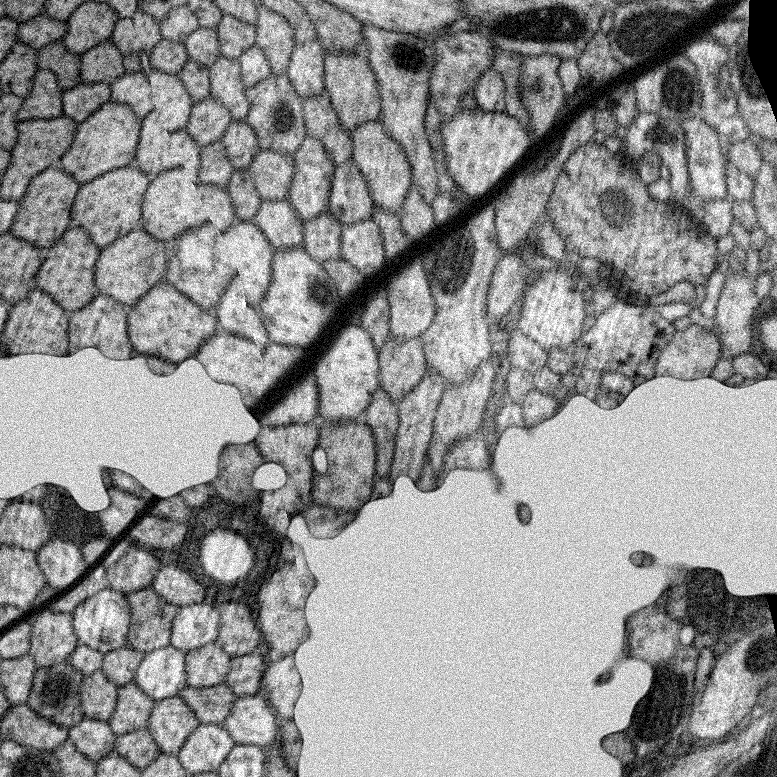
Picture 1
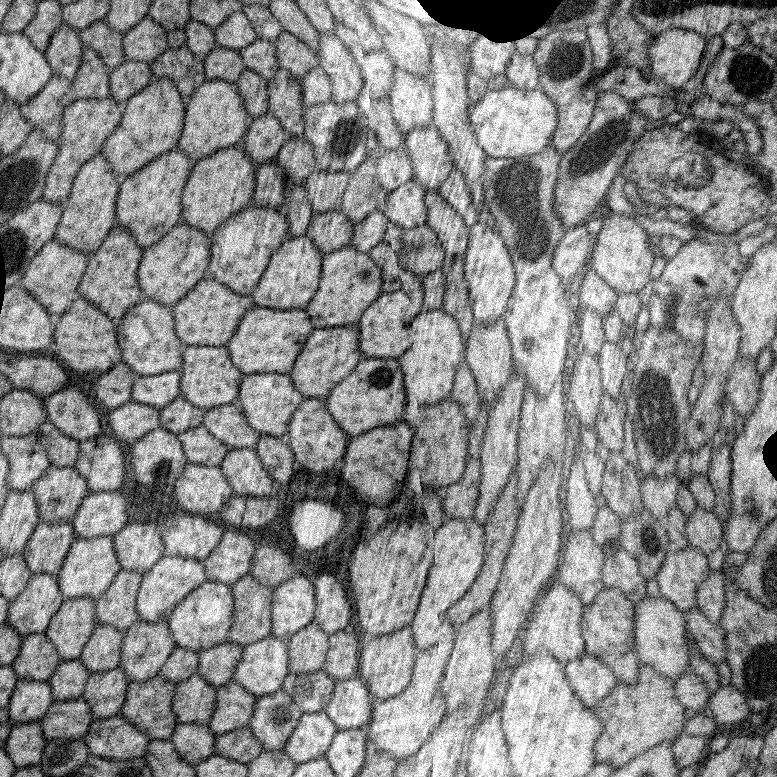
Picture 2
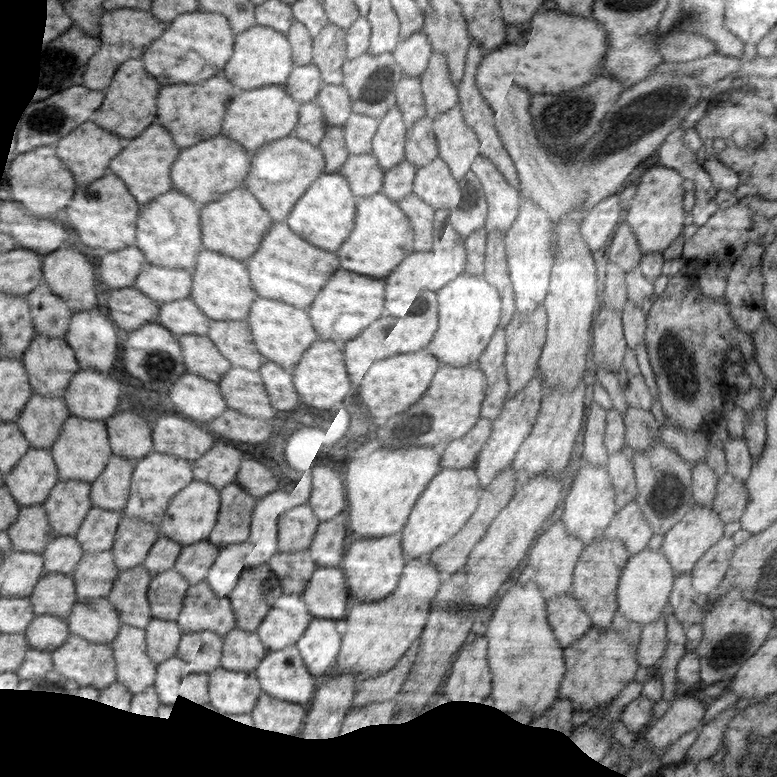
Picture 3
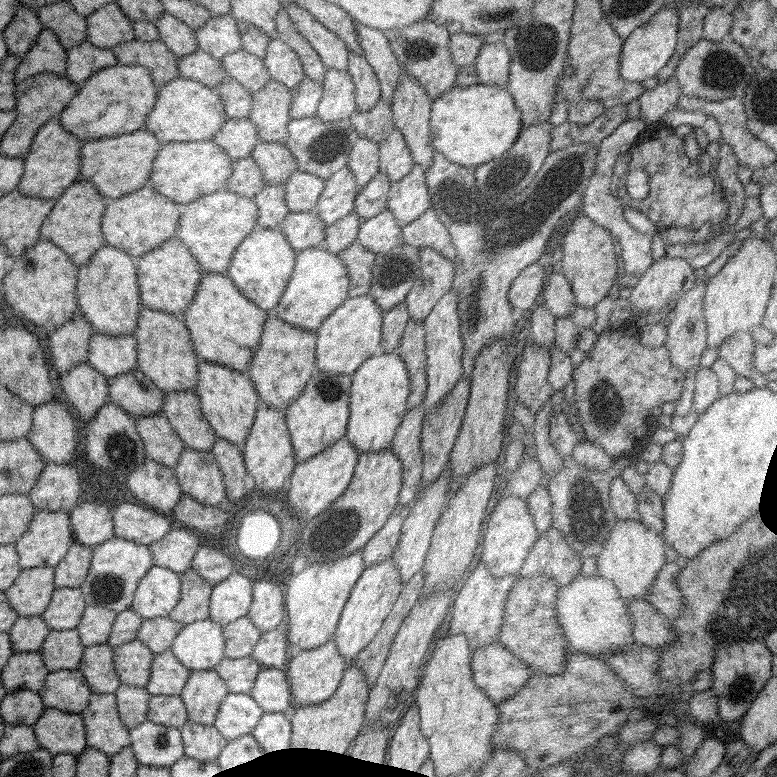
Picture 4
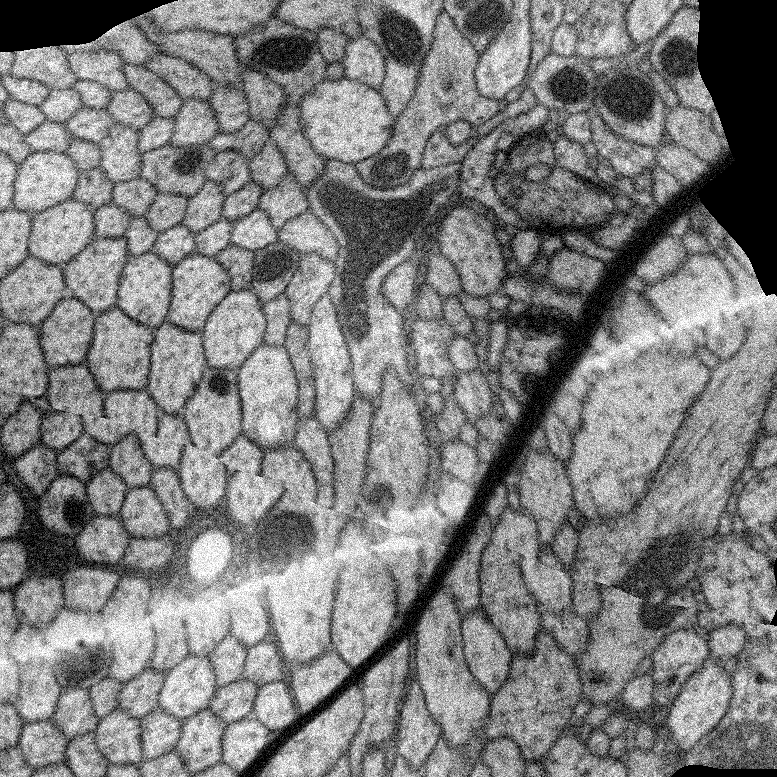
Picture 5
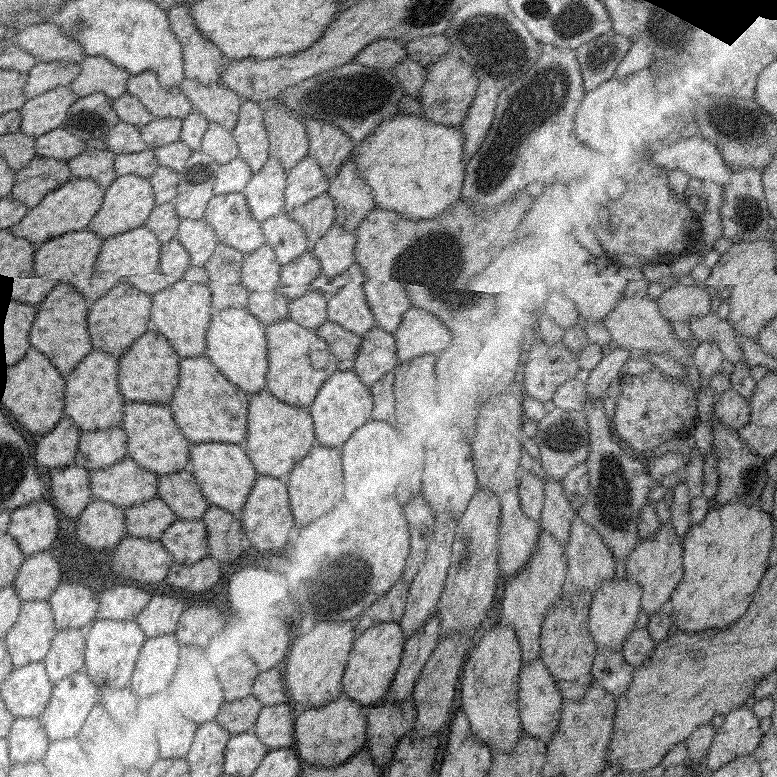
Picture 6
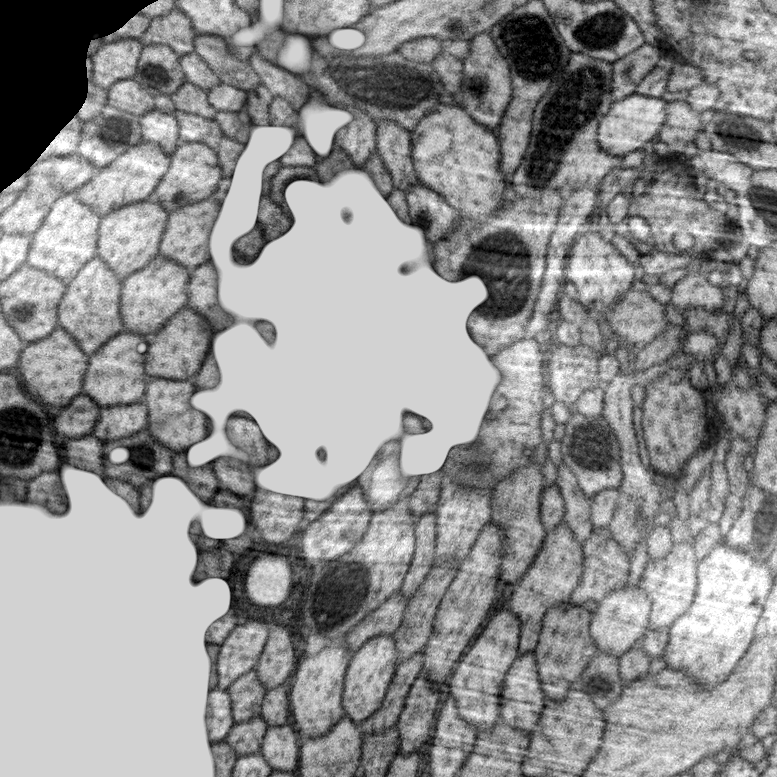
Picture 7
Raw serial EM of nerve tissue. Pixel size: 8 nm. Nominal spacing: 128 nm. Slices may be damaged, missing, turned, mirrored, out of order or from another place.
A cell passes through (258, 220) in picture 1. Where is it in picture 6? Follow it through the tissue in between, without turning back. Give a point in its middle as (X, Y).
(269, 305)

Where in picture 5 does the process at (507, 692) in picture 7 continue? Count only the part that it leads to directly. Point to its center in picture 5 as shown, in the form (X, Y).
(487, 657)

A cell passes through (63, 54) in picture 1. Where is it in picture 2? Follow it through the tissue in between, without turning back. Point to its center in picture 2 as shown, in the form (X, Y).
(110, 45)

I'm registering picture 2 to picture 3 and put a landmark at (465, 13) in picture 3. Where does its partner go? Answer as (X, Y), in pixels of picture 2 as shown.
(430, 53)

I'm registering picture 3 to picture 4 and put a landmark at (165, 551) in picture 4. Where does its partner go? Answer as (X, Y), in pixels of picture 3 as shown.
(198, 466)

